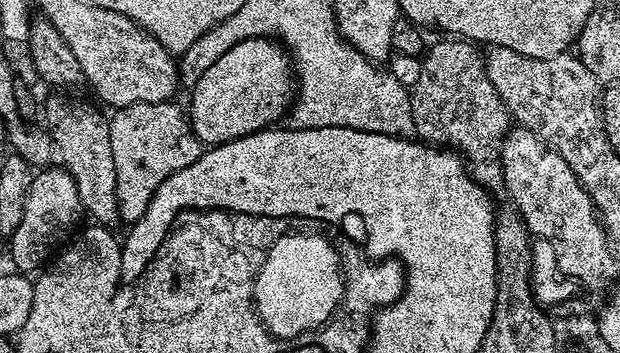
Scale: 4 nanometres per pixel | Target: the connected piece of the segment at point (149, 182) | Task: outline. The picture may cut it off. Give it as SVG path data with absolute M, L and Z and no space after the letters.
M173 101L131 104L116 110L108 122L117 172L119 215L122 222L127 221L126 224L134 224L145 213L149 199L169 175L195 163L205 152L184 110L182 113L175 104Z

